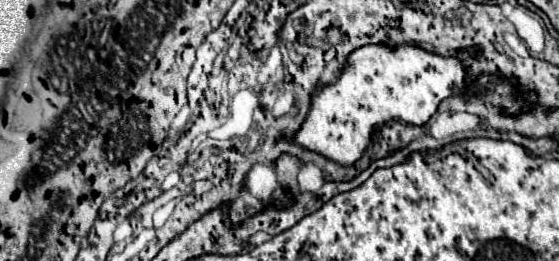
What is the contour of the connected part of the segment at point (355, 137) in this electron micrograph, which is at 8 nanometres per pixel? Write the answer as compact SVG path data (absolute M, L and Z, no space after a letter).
M386 45L360 47L350 53L350 65L346 65L342 77L338 77L330 89L316 89L312 109L294 141L340 165L352 165L360 159L372 133L382 123L400 119L412 125L422 125L436 113L438 103L444 97L478 93L498 81L498 77L486 75L478 77L474 85L466 85L464 77L466 73L462 73L462 65L458 65L454 57L438 57L410 45L400 45L398 49Z

